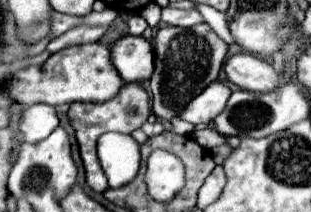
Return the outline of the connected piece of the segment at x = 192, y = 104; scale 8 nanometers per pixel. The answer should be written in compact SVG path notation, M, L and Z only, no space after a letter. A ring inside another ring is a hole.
M214 81L212 85L208 85L208 89L188 101L188 105L184 105L184 109L180 111L180 119L192 125L210 123L224 109L230 93L232 91L222 81Z

